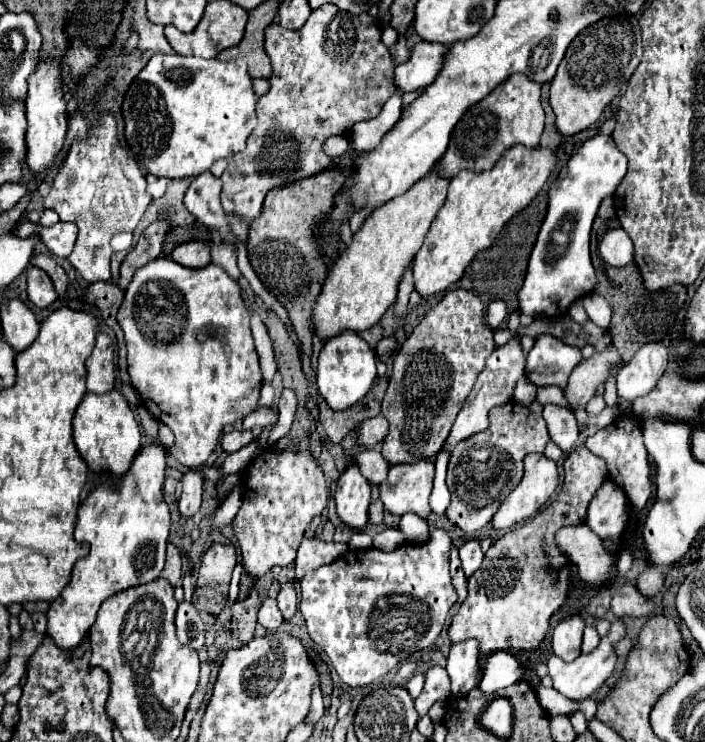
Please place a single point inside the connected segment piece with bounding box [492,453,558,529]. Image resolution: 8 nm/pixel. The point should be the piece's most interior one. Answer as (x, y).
(540, 480)

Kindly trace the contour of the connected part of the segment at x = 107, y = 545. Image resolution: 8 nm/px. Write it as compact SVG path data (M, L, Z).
M158 443L144 445L134 457L132 467L122 477L114 477L110 473L94 475L94 489L78 507L78 519L76 519L76 541L86 541L90 545L90 553L76 561L66 591L62 591L62 595L50 603L50 611L46 613L48 635L52 635L58 647L62 649L78 647L86 631L94 625L98 609L104 599L108 599L110 595L122 589L144 585L158 579L164 567L164 555L170 533L170 509L164 501L164 491L162 491L164 479L166 479L166 449Z

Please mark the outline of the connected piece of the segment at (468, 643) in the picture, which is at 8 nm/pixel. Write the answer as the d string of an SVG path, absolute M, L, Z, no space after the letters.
M466 639L452 643L448 653L446 671L452 681L452 697L464 697L470 689L480 683L480 651L478 639Z

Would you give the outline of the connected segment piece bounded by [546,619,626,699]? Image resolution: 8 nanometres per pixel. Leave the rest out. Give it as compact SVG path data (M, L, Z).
M618 619L618 621L612 623L608 635L604 635L604 637L600 639L600 645L598 645L592 653L580 655L580 657L574 659L572 663L564 663L564 661L558 659L556 655L552 655L546 665L548 665L550 677L552 677L552 681L554 681L554 689L560 691L564 697L570 697L570 699L586 699L586 697L590 697L590 695L612 675L612 671L614 671L614 667L616 667L616 661L618 661L618 655L616 655L616 651L614 651L614 645L616 645L618 641L622 641L624 637L626 637L626 623Z

